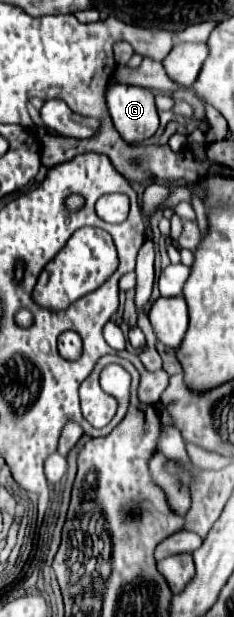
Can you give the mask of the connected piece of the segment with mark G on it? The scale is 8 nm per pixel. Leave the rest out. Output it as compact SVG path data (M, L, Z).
M113 83L107 89L107 107L119 135L127 143L141 143L159 127L153 93L143 87Z

